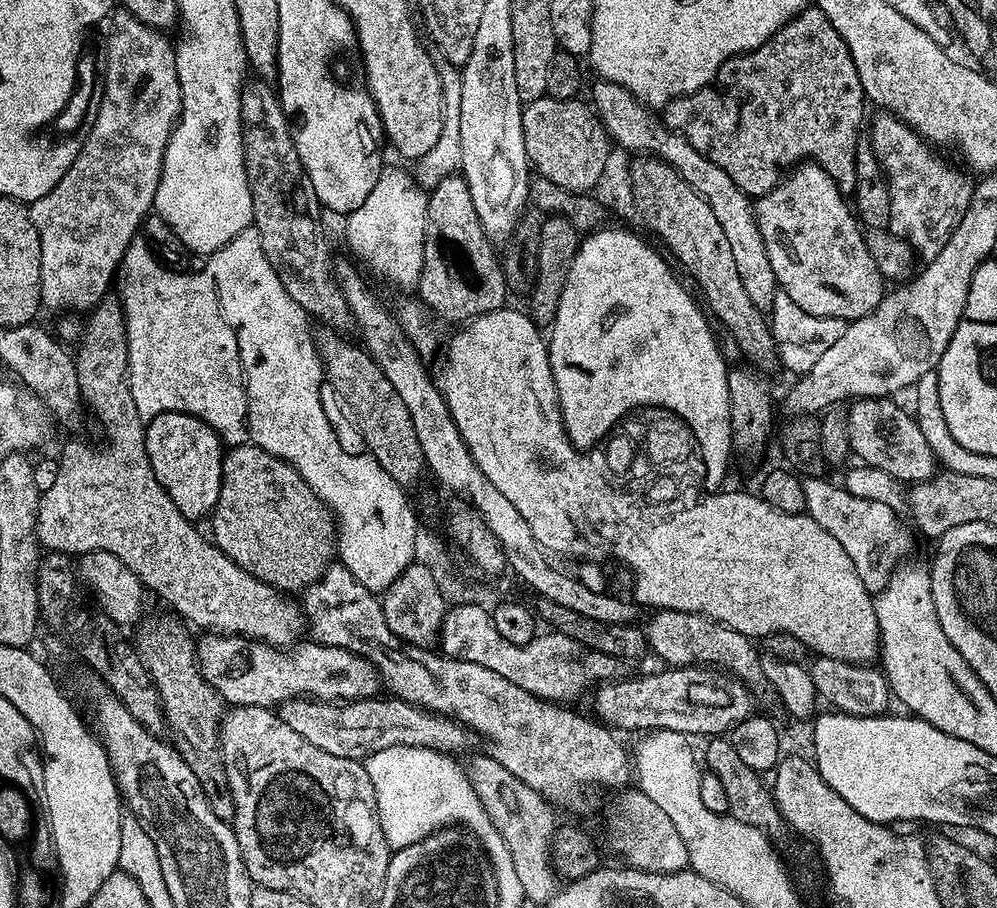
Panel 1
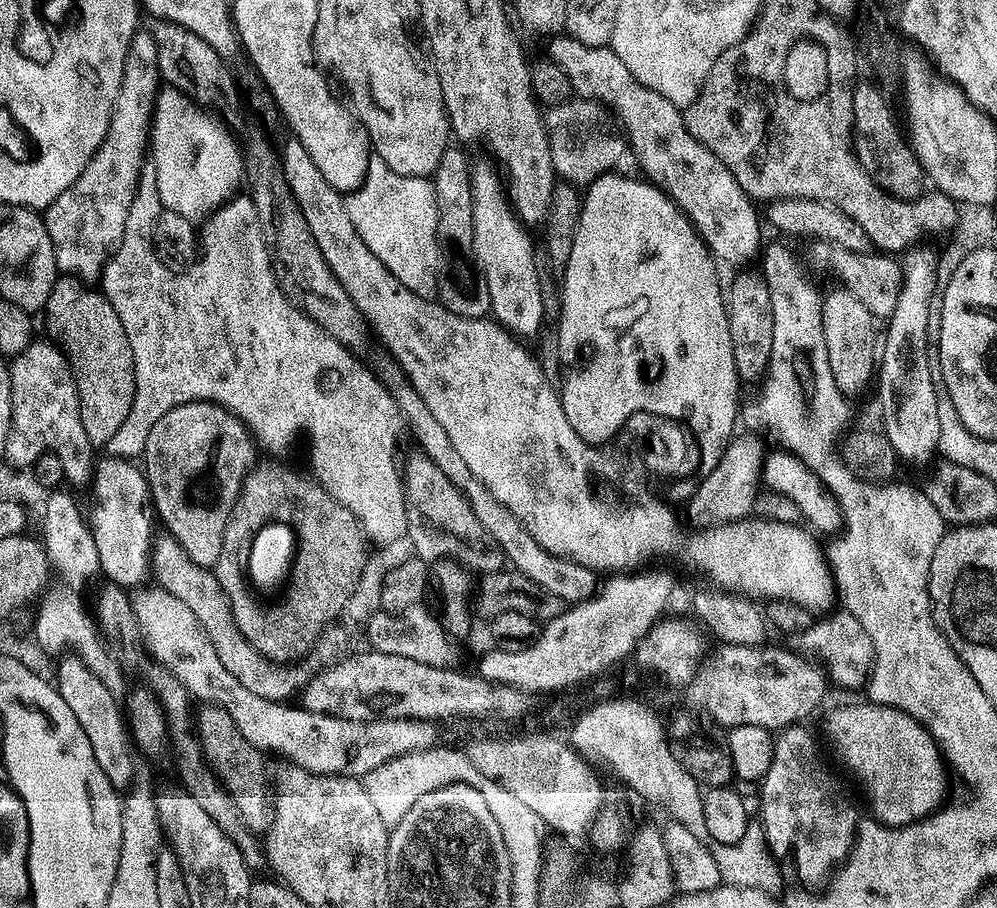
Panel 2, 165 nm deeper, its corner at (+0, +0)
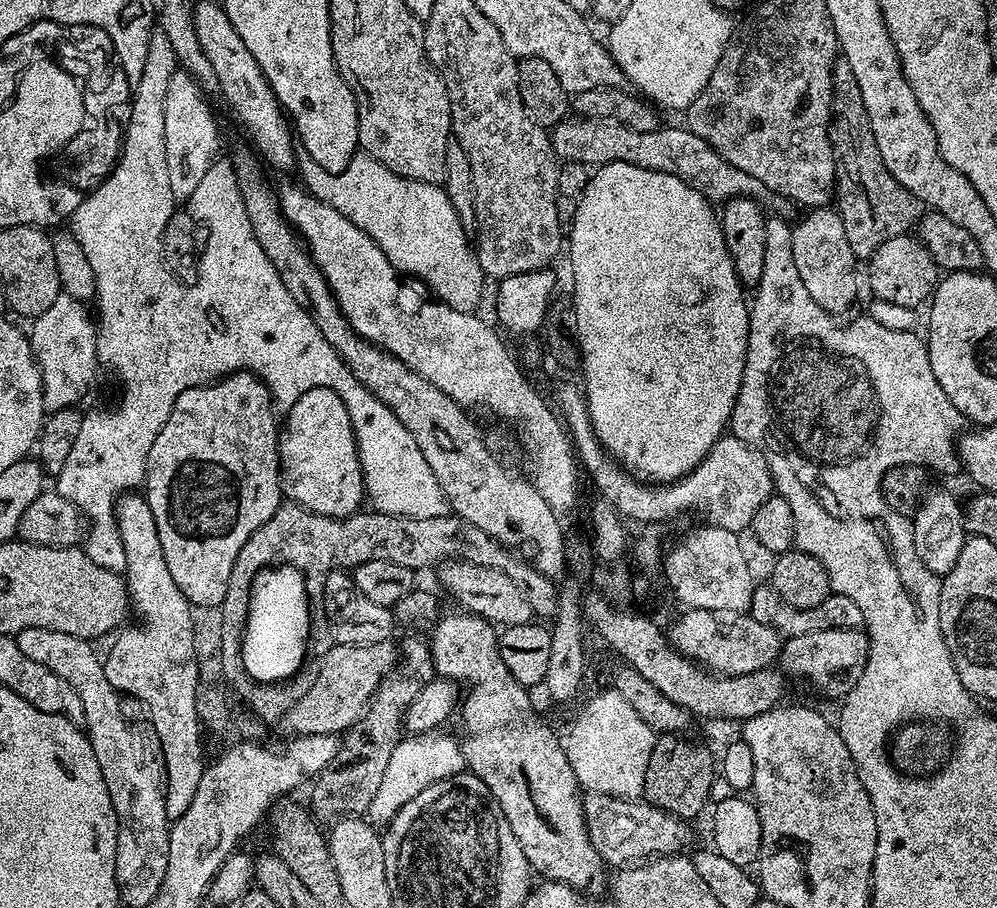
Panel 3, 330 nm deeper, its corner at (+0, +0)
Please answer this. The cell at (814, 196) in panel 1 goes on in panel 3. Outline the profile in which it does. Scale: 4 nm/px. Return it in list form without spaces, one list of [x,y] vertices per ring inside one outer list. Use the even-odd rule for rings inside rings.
[[[905,234],[903,236],[895,236],[886,242],[882,242],[882,246],[878,246],[878,250],[867,261],[868,264],[868,280],[866,276],[866,284],[872,287],[872,296],[877,300],[884,300],[888,304],[894,306],[906,306],[907,308],[919,309],[919,304],[929,299],[936,290],[936,285],[941,279],[941,269],[937,268],[934,258],[930,254],[930,250],[926,250],[926,246],[915,235]]]

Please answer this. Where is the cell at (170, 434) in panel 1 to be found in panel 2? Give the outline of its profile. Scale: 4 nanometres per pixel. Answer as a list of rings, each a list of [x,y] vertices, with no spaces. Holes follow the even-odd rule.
[[[195,400],[189,404],[183,404],[177,408],[171,408],[166,414],[162,414],[162,418],[158,418],[158,422],[154,422],[154,426],[150,429],[150,438],[146,438],[146,446],[142,453],[142,471],[148,482],[148,491],[150,493],[151,503],[160,510],[161,516],[164,518],[165,524],[168,526],[167,531],[182,546],[182,550],[186,550],[186,554],[194,562],[198,562],[198,566],[211,569],[220,561],[222,554],[222,534],[226,530],[226,522],[228,521],[228,513],[231,512],[233,504],[236,503],[236,497],[240,494],[240,488],[244,484],[244,478],[248,475],[250,469],[257,463],[258,457],[257,445],[254,443],[254,437],[251,432],[245,428],[244,423],[237,418],[233,412],[227,412],[220,404],[211,404],[205,400]]]

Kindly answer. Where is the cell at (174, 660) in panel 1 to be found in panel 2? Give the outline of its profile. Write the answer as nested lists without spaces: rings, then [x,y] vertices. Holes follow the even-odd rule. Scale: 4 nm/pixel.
[[[205,703],[200,717],[195,717],[194,731],[200,737],[200,749],[212,771],[219,778],[222,787],[229,792],[241,813],[256,812],[270,796],[264,793],[264,760],[265,757],[240,733],[234,718],[225,708],[216,704]]]

